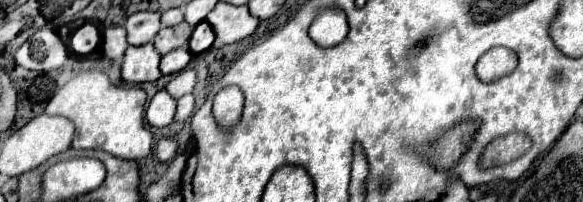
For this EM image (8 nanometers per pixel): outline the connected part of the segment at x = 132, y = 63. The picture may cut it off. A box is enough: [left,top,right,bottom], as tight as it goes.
[122,44,162,84]

